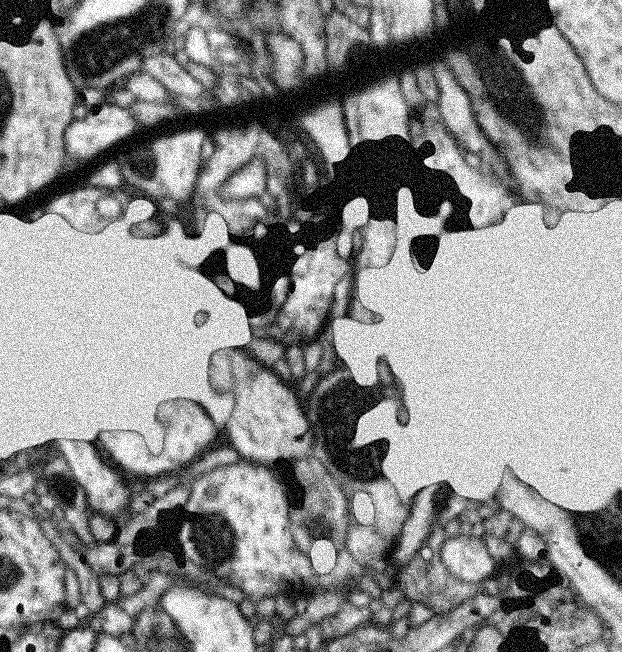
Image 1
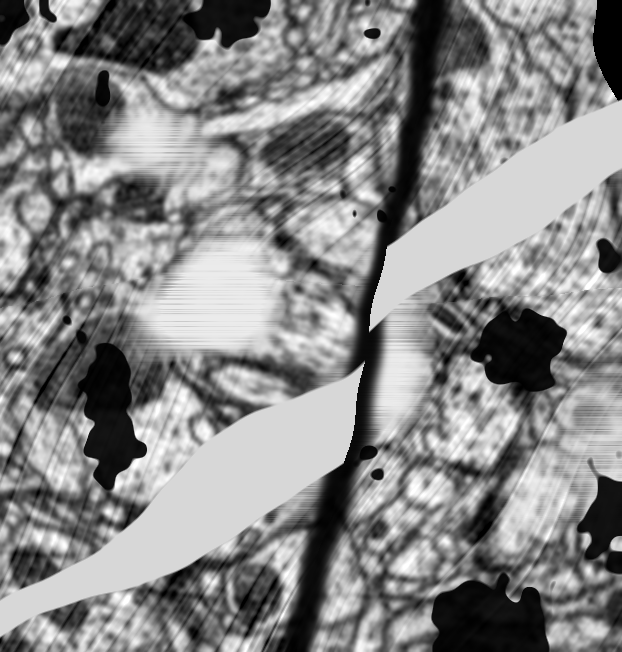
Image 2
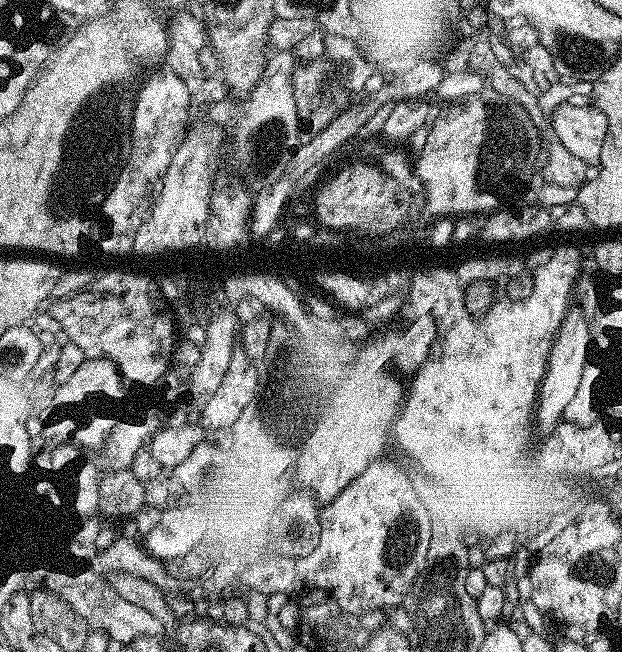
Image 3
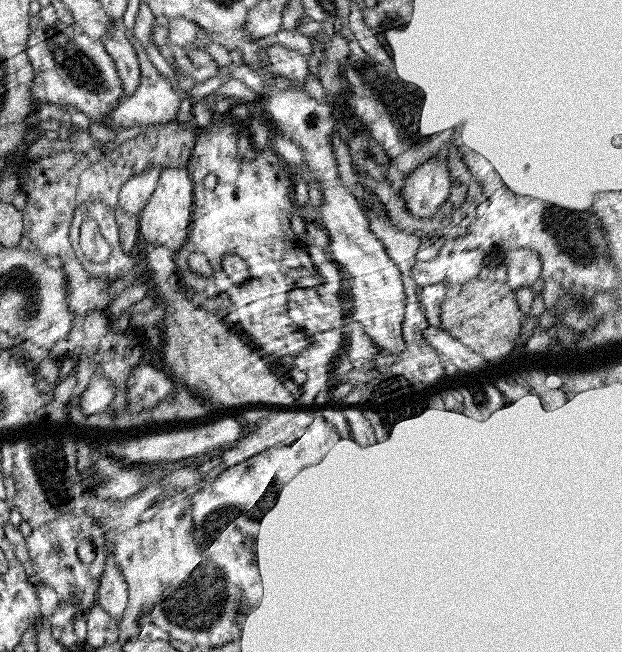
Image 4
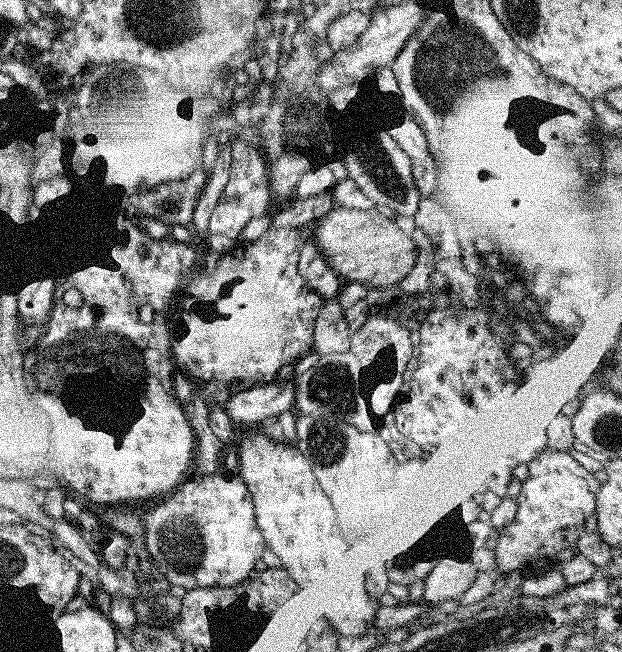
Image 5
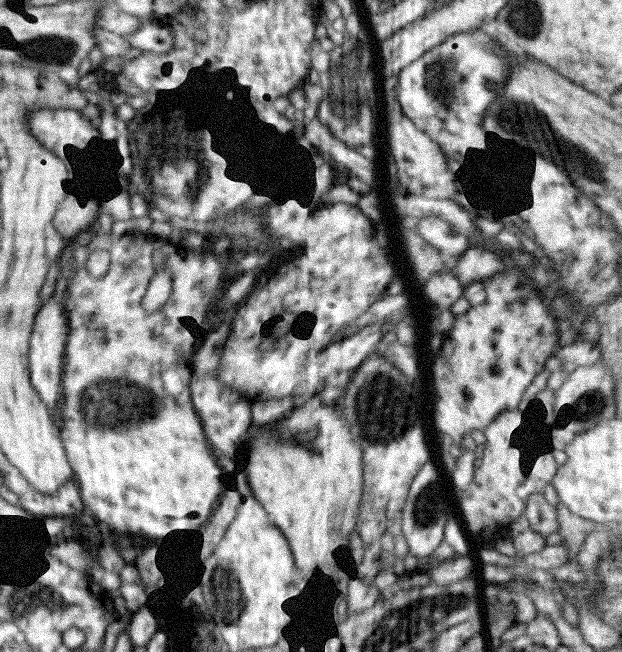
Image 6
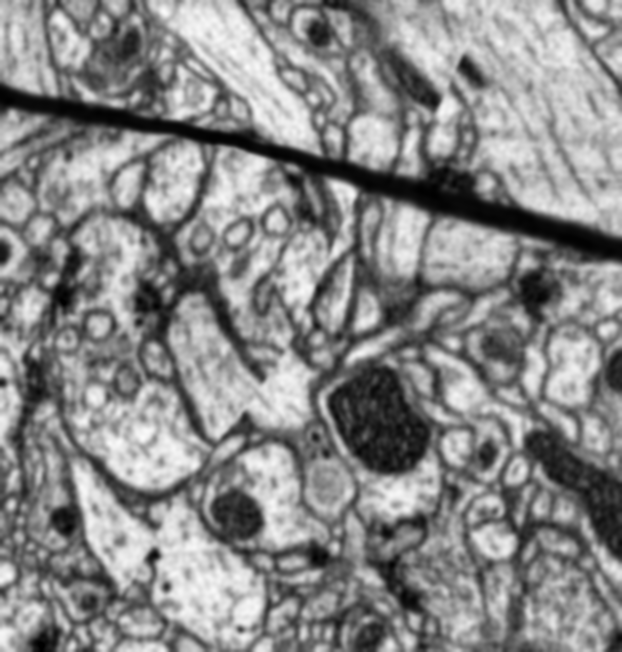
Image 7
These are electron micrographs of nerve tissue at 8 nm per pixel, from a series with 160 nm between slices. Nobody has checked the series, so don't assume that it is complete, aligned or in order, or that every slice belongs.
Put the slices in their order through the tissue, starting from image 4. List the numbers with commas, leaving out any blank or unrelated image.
4, 7, 1, 3, 6, 5, 2

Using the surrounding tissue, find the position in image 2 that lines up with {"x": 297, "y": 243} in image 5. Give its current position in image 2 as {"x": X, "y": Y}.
{"x": 276, "y": 219}

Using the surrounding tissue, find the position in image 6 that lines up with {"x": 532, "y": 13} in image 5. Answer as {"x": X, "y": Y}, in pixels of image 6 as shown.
{"x": 530, "y": 2}

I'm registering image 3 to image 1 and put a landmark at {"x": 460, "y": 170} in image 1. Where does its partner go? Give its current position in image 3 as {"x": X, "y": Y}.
{"x": 160, "y": 212}

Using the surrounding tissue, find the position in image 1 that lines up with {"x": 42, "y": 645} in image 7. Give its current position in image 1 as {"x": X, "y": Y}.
{"x": 56, "y": 606}

